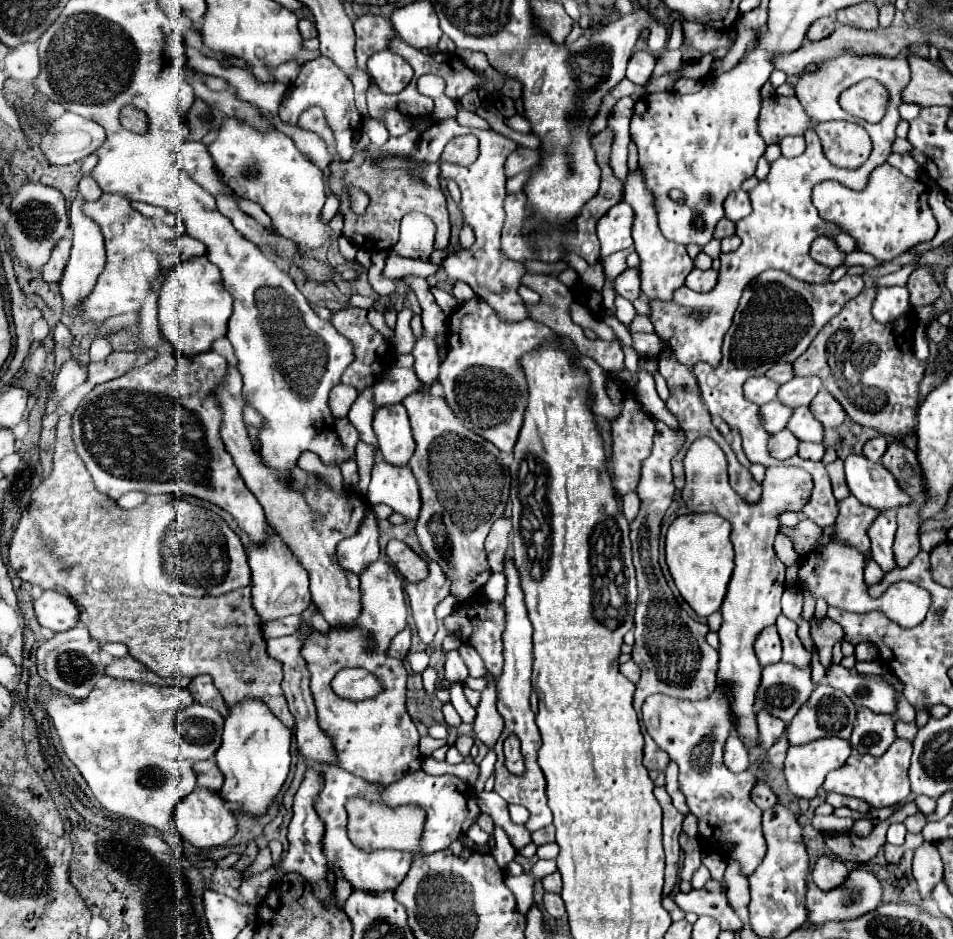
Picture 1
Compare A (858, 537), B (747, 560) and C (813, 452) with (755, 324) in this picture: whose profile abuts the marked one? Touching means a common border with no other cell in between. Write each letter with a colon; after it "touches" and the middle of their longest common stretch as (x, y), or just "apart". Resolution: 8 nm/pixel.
A: touches (837, 513)
B: touches (805, 471)
C: touches (808, 458)

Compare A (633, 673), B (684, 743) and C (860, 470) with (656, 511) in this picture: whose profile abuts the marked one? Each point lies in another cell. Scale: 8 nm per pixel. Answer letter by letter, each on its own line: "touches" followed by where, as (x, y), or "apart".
A: touches (639, 669)
B: touches (678, 697)
C: apart

